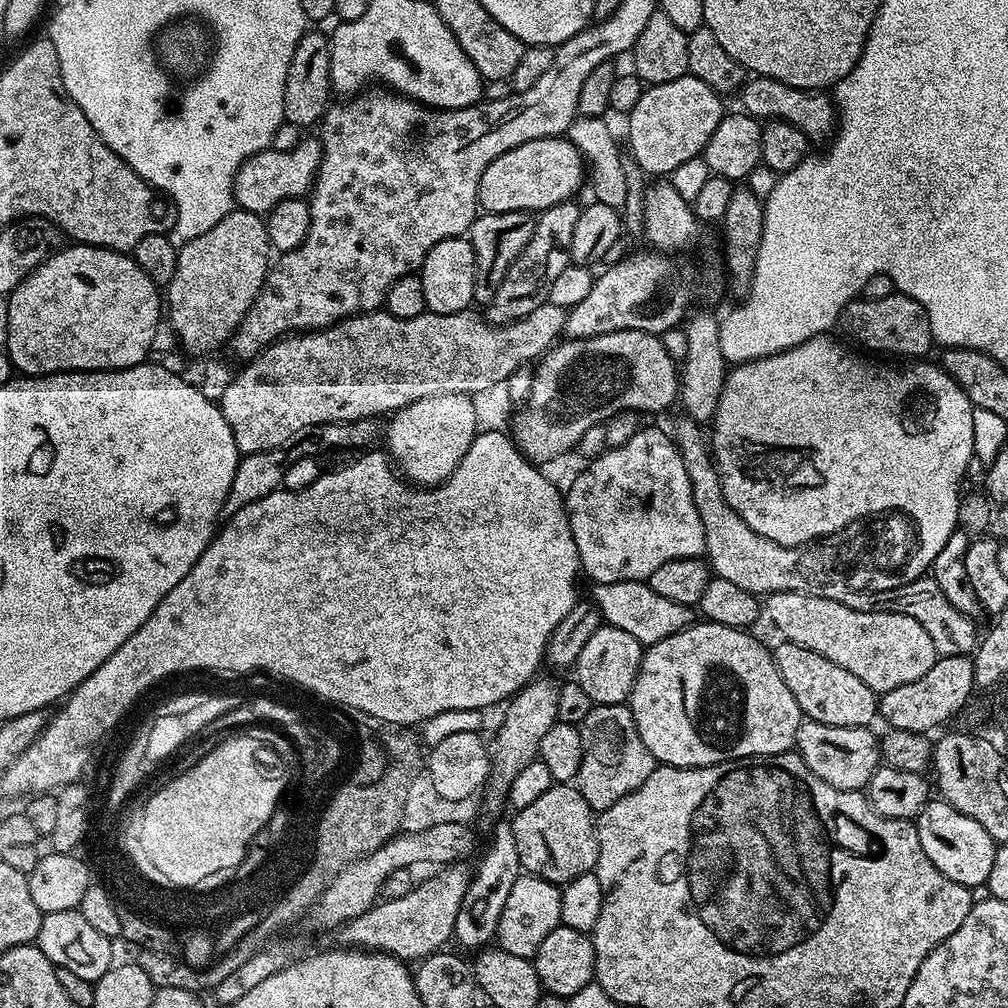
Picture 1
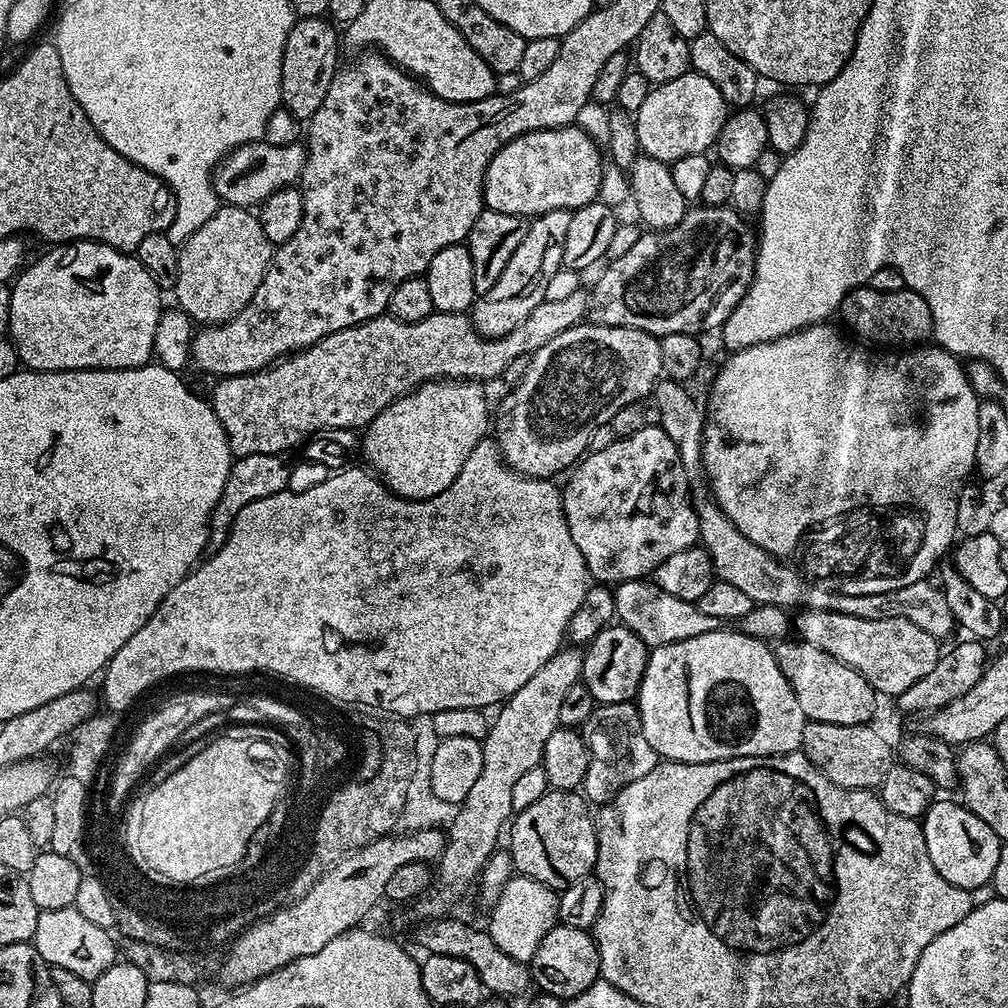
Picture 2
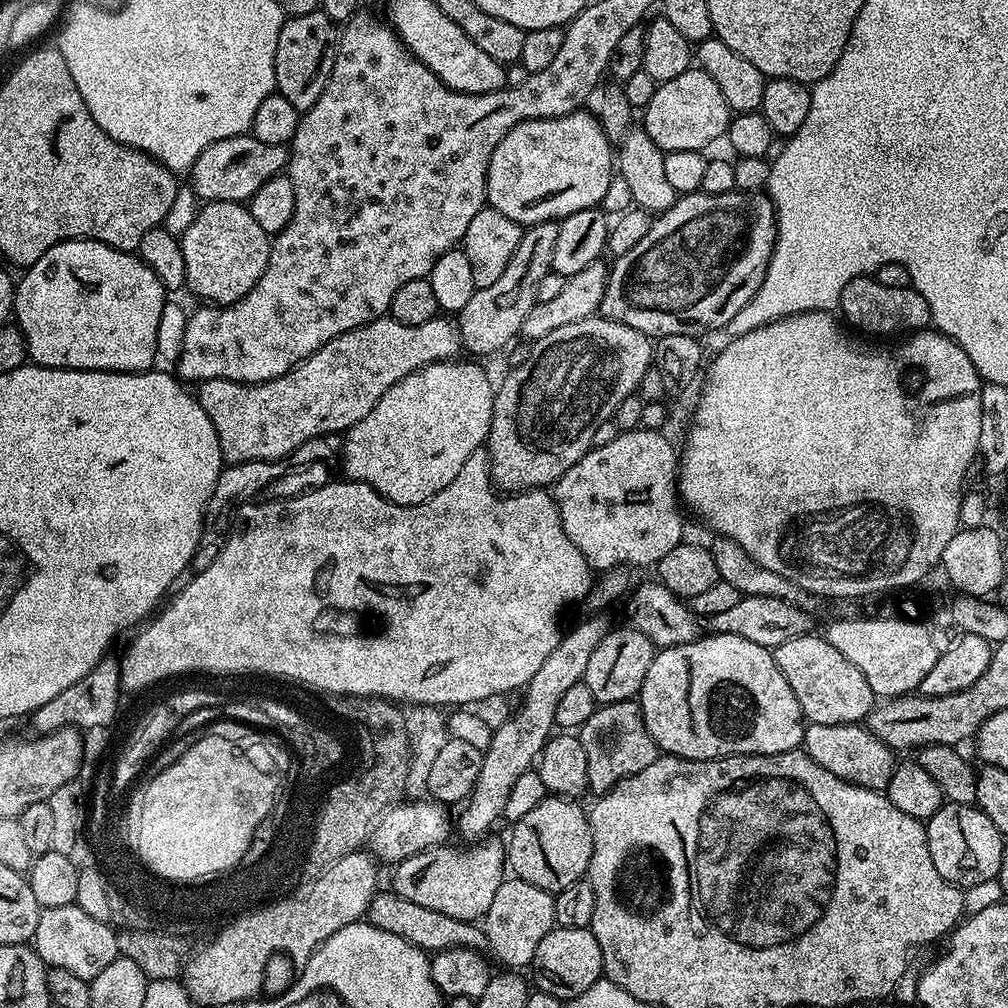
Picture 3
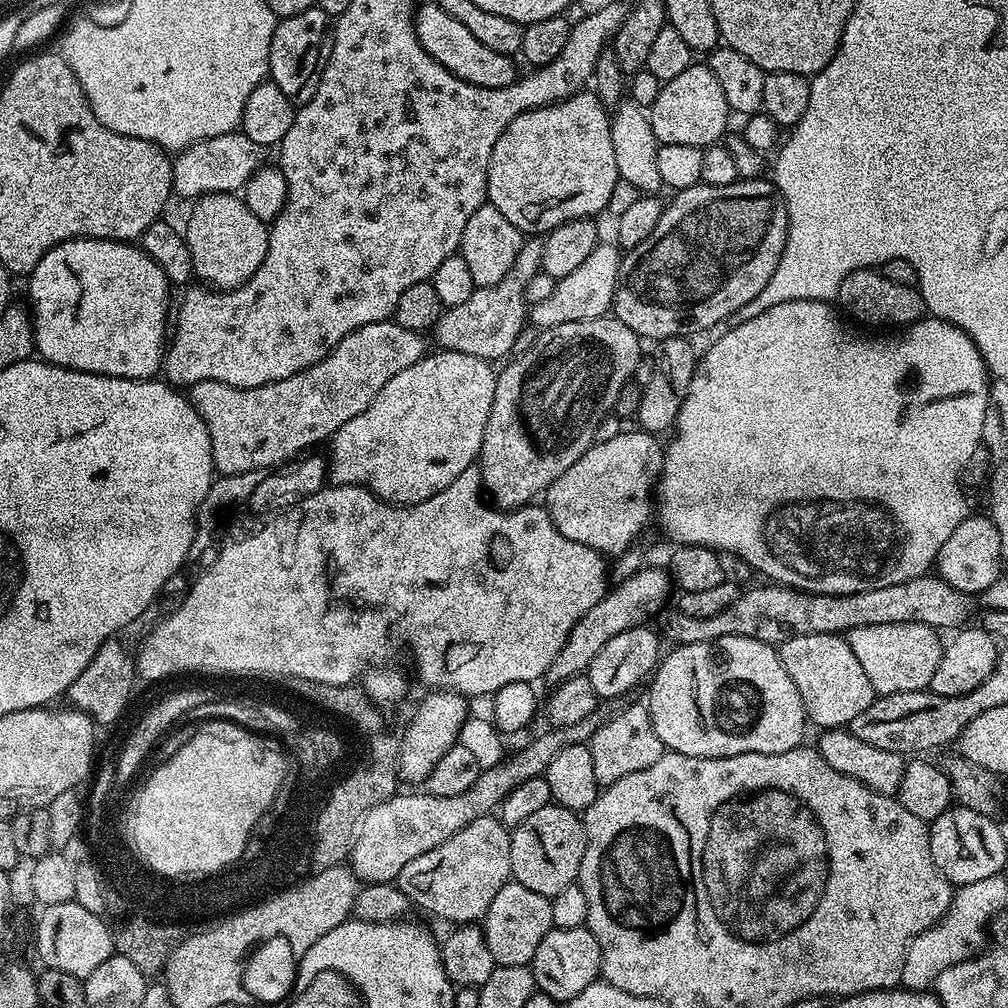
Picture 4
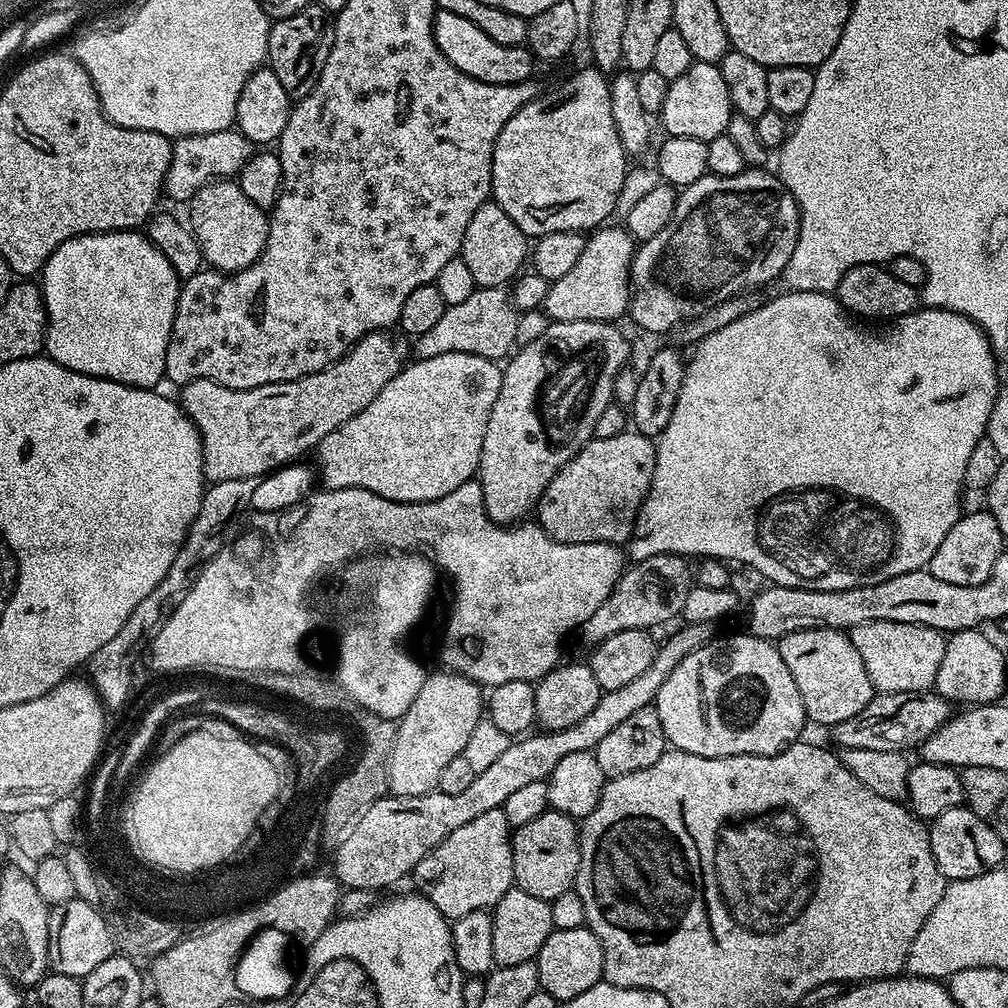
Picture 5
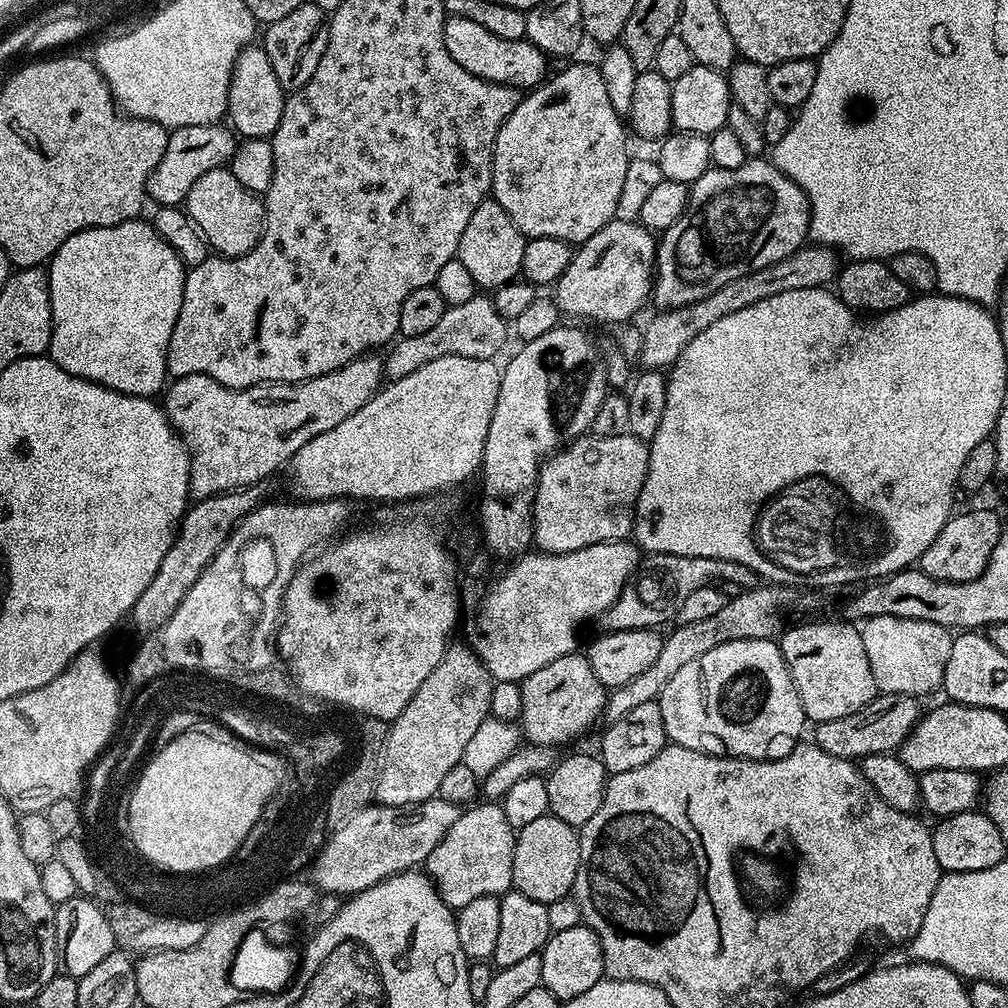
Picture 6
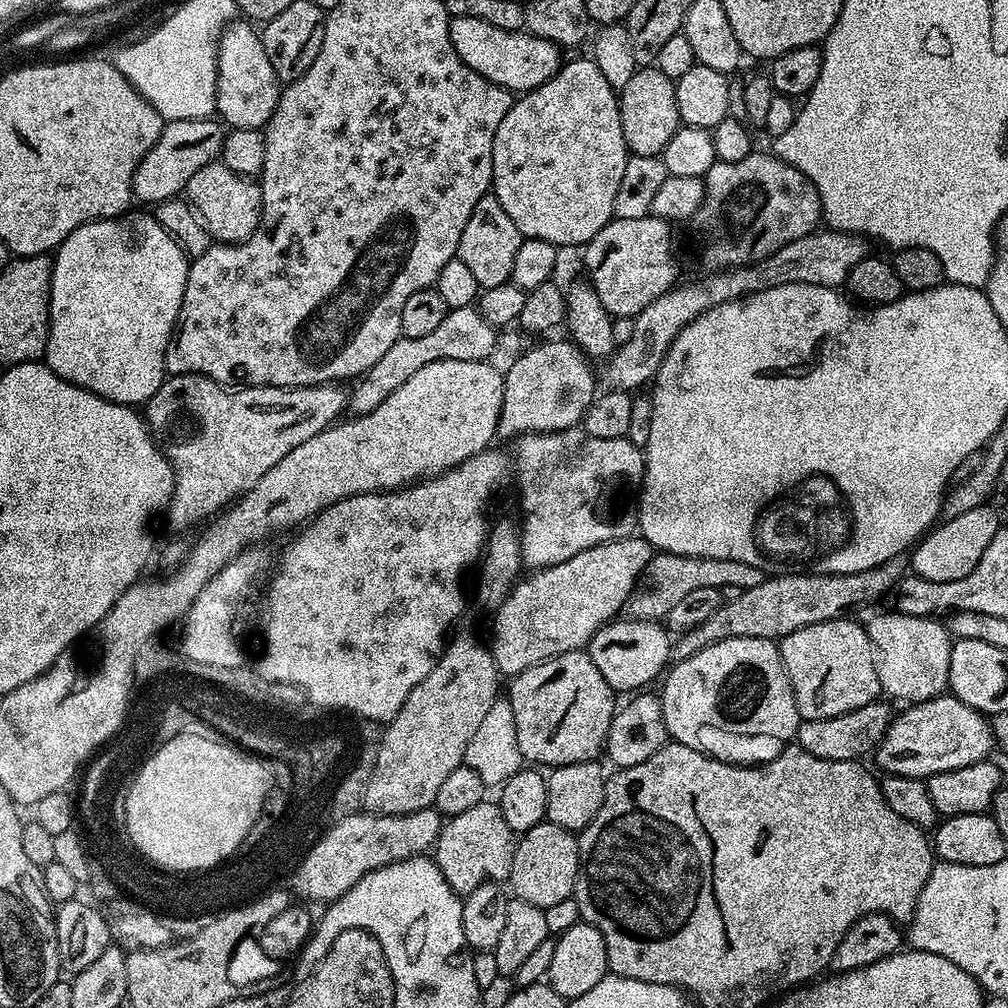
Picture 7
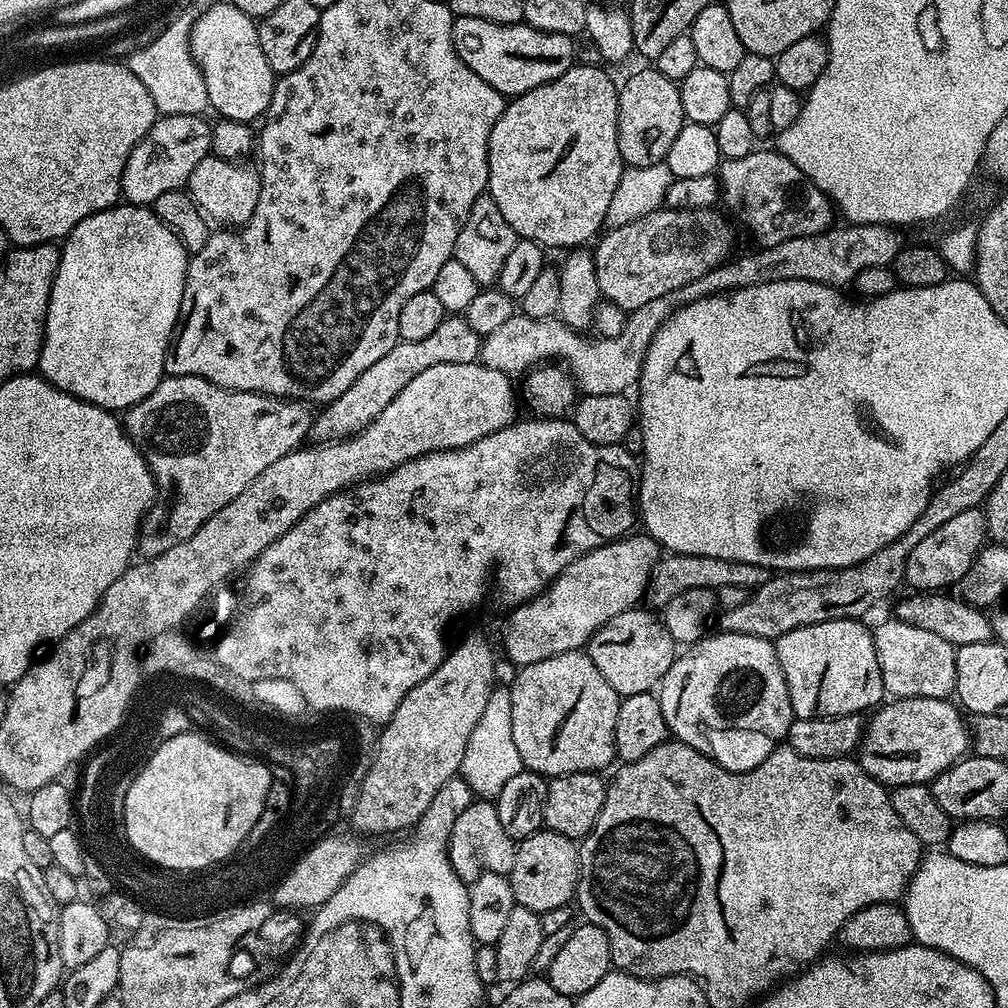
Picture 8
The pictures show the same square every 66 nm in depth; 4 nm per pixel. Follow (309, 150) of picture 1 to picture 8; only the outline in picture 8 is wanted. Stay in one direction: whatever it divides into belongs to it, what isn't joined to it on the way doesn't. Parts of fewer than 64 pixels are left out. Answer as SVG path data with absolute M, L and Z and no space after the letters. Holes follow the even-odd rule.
M161 115L154 126L150 126L146 138L130 150L126 170L122 170L120 191L129 205L150 206L160 195L170 190L181 190L187 185L190 174L194 174L194 166L198 166L198 162L212 151L212 124L204 119L203 115Z

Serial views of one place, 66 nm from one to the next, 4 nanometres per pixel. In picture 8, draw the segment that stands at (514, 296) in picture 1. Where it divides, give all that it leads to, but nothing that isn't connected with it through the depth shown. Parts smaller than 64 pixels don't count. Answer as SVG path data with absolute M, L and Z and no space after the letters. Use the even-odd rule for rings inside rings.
M460 314L445 315L442 326L436 327L430 338L421 338L418 342L400 340L392 347L390 354L378 358L378 362L374 362L370 370L362 370L362 374L358 374L358 382L354 382L350 390L346 390L346 394L319 409L312 421L311 439L316 442L331 442L358 434L363 428L370 426L370 422L374 422L374 418L378 418L378 414L382 414L382 410L386 410L386 406L390 406L390 402L398 398L398 393L408 383L414 382L418 374L422 374L422 370L430 370L430 366L443 364L477 363L481 343L480 335Z

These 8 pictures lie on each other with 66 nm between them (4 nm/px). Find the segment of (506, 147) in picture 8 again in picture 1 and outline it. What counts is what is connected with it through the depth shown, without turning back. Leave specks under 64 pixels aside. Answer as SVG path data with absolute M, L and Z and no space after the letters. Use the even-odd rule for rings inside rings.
M564 136L538 138L530 142L522 142L514 146L514 150L506 150L490 166L486 166L486 174L482 174L482 182L478 186L479 207L485 212L530 212L539 214L546 208L559 204L567 204L586 180L586 160L579 149Z

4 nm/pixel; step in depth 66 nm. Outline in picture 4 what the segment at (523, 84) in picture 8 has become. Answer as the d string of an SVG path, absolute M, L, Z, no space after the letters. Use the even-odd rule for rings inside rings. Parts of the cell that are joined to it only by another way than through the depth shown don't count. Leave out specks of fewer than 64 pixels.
M439 3L424 4L421 8L419 5L415 9L414 19L416 37L418 42L422 42L426 54L442 62L442 66L446 66L446 70L450 70L458 78L474 86L486 86L487 88L510 86L517 80L518 71L516 72L515 64L517 61L513 57L498 54L498 50L490 50L490 46L482 46L482 42L478 42L478 38L474 38L474 34L470 34L470 30L466 30L462 22L450 18L450 14L446 14L446 10L442 10Z

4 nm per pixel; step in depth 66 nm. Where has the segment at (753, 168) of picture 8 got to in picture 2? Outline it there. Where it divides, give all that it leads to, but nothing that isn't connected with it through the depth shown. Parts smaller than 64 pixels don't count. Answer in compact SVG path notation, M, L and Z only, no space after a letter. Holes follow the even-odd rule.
M706 204L689 207L678 226L645 231L622 258L611 261L588 296L587 319L602 326L622 326L649 332L657 338L666 334L701 334L724 327L726 318L742 302L756 274L758 236L748 229L749 221L731 206Z

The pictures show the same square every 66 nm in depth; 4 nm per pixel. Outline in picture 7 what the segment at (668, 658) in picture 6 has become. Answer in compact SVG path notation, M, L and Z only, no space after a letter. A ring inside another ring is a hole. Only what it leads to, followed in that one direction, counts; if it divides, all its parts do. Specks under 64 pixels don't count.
M897 558L858 574L817 576L808 570L792 570L789 576L769 575L758 582L758 586L741 590L738 598L724 600L718 610L714 610L714 614L702 622L702 626L679 633L672 645L672 660L679 662L690 658L698 654L698 650L706 650L706 646L714 646L714 642L722 642L726 638L766 638L779 642L794 634L794 630L802 630L802 626L814 626L818 622L847 617L855 608L864 608L882 599L887 592L889 595L905 572L905 561Z

